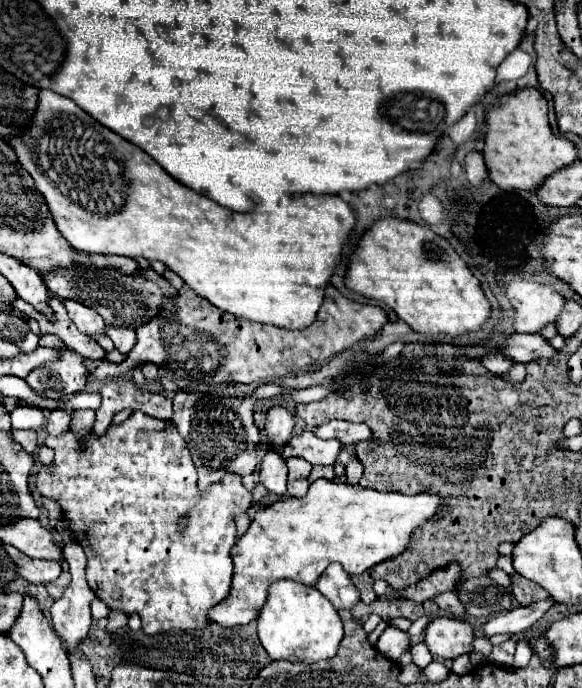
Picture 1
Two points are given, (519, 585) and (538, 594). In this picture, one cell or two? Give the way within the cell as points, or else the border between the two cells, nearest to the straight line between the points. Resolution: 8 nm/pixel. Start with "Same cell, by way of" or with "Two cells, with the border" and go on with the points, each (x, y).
Same cell, by way of (527, 589)

